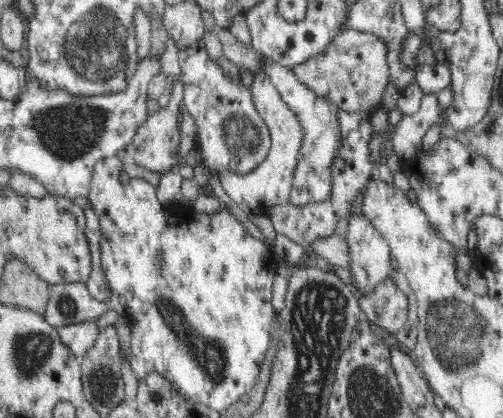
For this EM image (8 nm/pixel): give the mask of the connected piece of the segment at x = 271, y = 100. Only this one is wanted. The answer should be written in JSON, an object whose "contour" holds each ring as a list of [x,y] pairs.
{"contour":[[[255,71],[252,78],[248,79],[248,85],[252,91],[252,102],[254,102],[258,114],[268,124],[271,139],[270,151],[264,161],[250,173],[240,174],[227,168],[220,169],[218,175],[221,185],[230,199],[237,203],[238,207],[243,209],[248,215],[258,215],[266,214],[269,208],[282,205],[288,199],[291,192],[294,169],[298,165],[298,151],[302,147],[304,130],[302,130],[302,126],[298,122],[298,116],[288,108],[288,105],[282,100],[280,93],[266,74],[262,71]]]}

